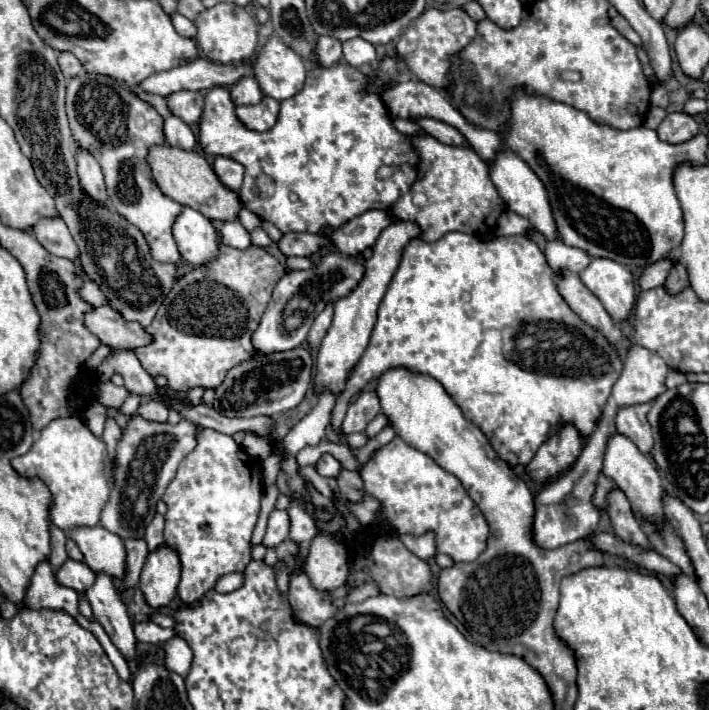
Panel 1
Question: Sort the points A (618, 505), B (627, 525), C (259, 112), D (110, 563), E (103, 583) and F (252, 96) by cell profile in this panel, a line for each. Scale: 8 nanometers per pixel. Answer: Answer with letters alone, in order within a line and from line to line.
A B
C
D
E
F

